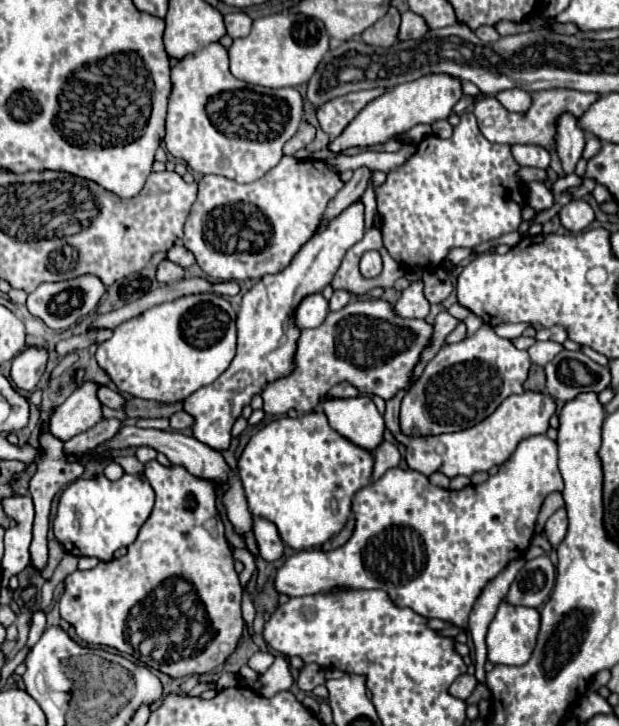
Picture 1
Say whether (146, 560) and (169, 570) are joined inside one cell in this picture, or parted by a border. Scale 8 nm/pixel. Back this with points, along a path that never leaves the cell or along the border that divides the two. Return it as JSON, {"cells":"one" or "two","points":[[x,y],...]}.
{"cells":"one","points":[[158,568]]}

